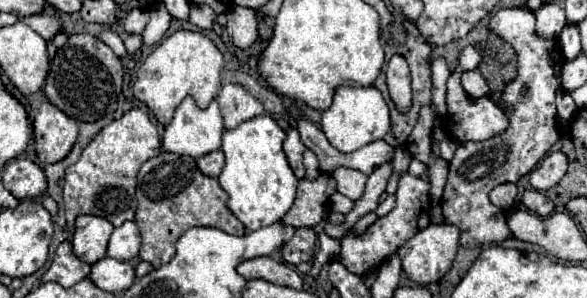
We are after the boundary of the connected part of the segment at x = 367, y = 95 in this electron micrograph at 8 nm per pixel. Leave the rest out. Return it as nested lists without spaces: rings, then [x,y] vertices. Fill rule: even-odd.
[[[338,86],[332,106],[322,114],[322,130],[328,142],[340,152],[358,150],[374,140],[380,140],[390,130],[390,110],[382,92],[376,86]]]

